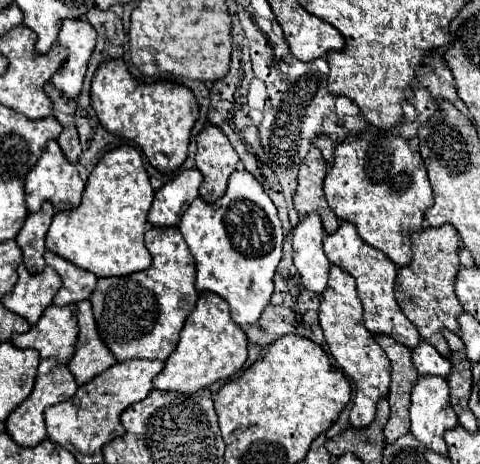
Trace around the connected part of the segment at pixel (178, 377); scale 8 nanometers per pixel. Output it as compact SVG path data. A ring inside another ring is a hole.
M203 292L195 310L189 314L177 350L167 358L165 368L153 378L153 388L175 390L175 392L197 392L219 380L229 380L247 360L247 336L231 320L229 306L221 296L213 292Z

